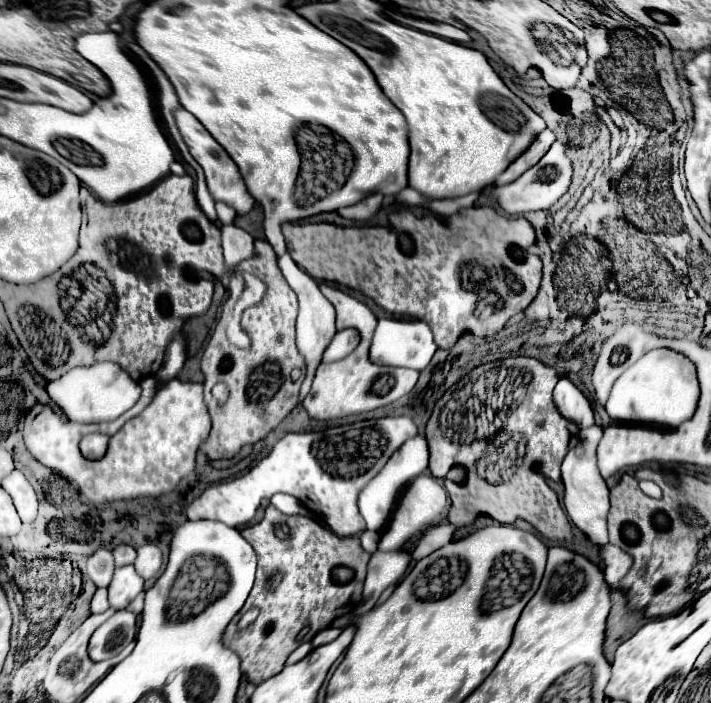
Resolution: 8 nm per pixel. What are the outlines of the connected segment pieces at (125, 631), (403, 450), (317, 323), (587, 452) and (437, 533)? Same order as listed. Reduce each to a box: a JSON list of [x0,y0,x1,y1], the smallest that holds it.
[[88,609,136,661],[358,437,428,531],[278,253,336,395],[562,425,608,545],[412,525,454,561]]

